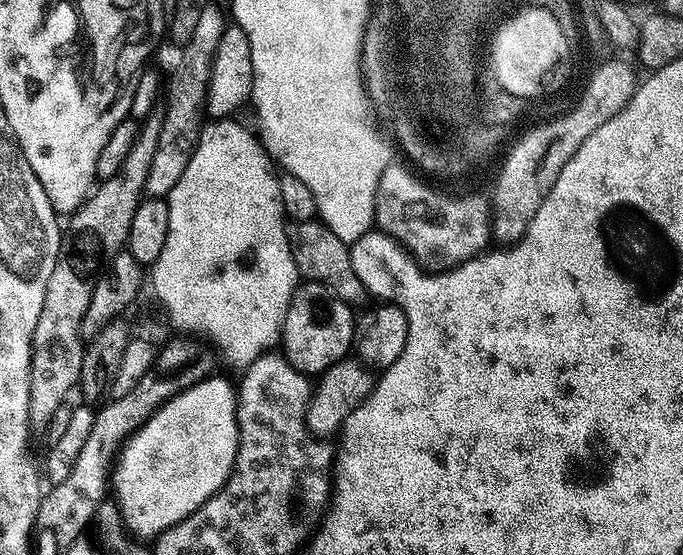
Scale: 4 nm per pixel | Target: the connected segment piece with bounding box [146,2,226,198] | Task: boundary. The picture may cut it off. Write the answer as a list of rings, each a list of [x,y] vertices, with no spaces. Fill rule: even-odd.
[[[210,2],[206,10],[198,18],[198,26],[190,38],[190,42],[183,45],[180,61],[172,72],[172,81],[167,81],[166,98],[163,101],[162,130],[158,134],[158,146],[154,150],[154,163],[150,166],[150,178],[146,178],[146,192],[152,198],[164,198],[174,186],[178,186],[178,178],[186,174],[186,166],[190,166],[190,158],[200,141],[200,130],[206,120],[206,105],[208,103],[208,83],[214,62],[214,50],[218,50],[218,41],[226,27],[226,12]]]

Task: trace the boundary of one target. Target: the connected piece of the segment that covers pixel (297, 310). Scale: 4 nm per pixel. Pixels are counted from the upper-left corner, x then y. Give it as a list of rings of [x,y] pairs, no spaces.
[[[301,283],[297,287],[296,293],[292,295],[292,301],[286,310],[286,322],[284,323],[282,337],[282,355],[288,359],[288,364],[294,366],[297,372],[319,374],[330,366],[334,366],[334,362],[345,359],[354,348],[357,321],[354,316],[352,320],[352,312],[353,309],[345,300],[339,300],[334,293],[323,288],[321,284]]]

